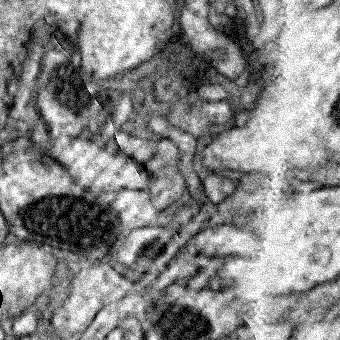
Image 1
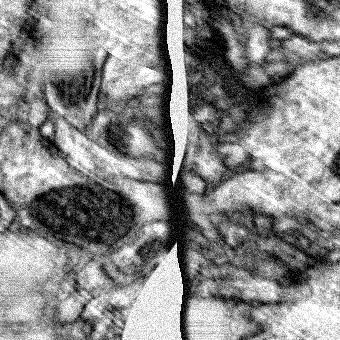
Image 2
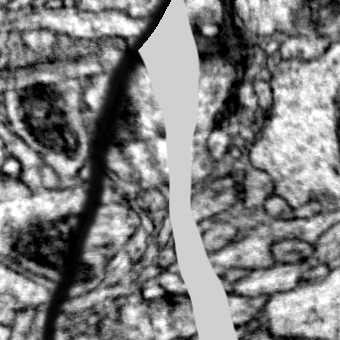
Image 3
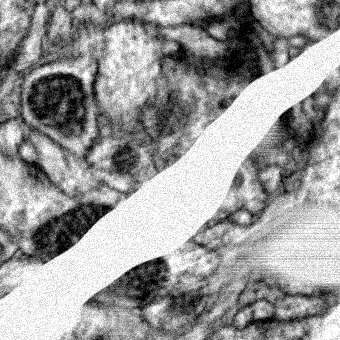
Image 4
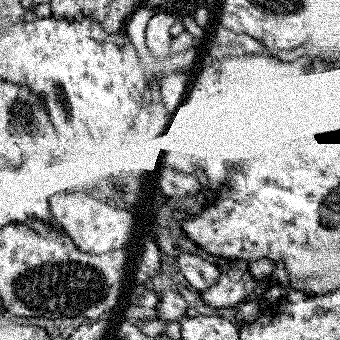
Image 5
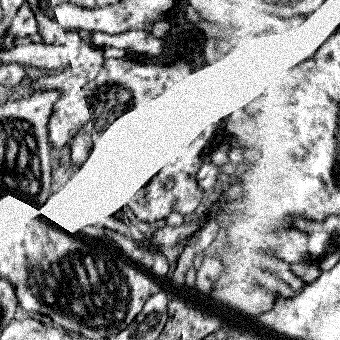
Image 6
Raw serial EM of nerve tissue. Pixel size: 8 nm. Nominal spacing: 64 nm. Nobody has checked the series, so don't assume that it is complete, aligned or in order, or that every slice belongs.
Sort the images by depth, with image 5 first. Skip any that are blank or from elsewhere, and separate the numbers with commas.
5, 1, 2, 4, 6, 3

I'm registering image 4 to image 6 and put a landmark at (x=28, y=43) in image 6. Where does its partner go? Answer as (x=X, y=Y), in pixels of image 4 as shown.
(x=80, y=1)

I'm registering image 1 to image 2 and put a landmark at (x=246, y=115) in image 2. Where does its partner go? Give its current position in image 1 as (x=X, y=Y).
(x=262, y=92)

